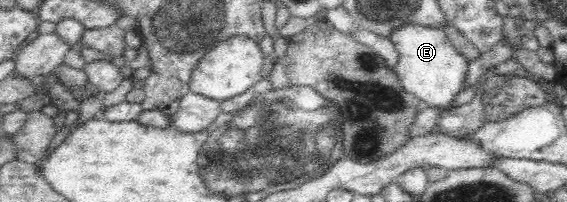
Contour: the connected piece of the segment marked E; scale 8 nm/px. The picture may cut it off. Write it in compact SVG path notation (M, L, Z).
M400 24L388 35L400 54L400 61L394 69L403 88L414 94L424 106L440 105L447 107L460 91L463 77L469 62L452 44L444 29L428 24Z

